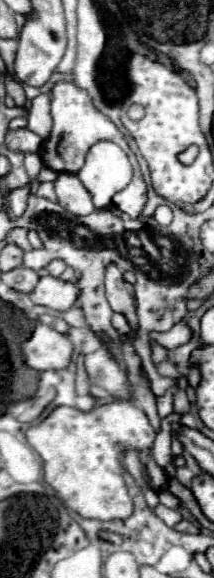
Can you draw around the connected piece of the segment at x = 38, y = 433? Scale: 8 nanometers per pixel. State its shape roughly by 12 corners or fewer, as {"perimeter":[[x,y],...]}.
{"perimeter":[[133,402],[57,406],[29,426],[45,482],[81,518],[125,520],[137,450],[155,492],[167,474]]}

